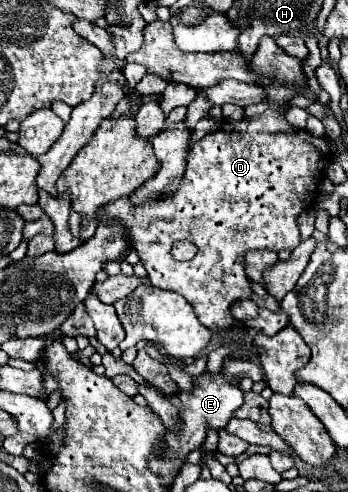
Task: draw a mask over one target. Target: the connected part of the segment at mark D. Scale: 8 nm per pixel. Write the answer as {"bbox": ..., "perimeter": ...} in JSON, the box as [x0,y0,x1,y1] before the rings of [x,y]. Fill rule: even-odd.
{"bbox":[101,37,331,345],"perimeter":[[[263,37],[251,59],[251,69],[269,77],[277,77],[277,85],[265,87],[267,99],[263,103],[245,107],[243,121],[225,121],[223,129],[207,133],[203,139],[191,145],[187,157],[187,171],[175,193],[165,195],[157,201],[147,201],[145,205],[131,205],[129,197],[123,197],[121,201],[113,201],[113,205],[101,209],[101,223],[119,223],[127,229],[127,239],[131,247],[137,251],[143,267],[147,269],[149,283],[153,287],[169,289],[183,295],[195,309],[199,321],[215,335],[219,335],[225,345],[237,341],[237,327],[233,327],[235,319],[231,315],[231,305],[239,299],[249,299],[253,295],[253,291],[249,289],[251,281],[247,279],[243,269],[245,251],[293,251],[301,243],[297,217],[315,201],[325,159],[329,159],[331,153],[331,143],[327,139],[319,139],[307,131],[293,129],[285,121],[285,113],[281,111],[283,105],[299,93],[297,83],[305,79],[301,71],[303,63],[305,61],[299,61],[297,57],[283,53],[275,45],[273,37]],[[179,239],[197,245],[197,255],[191,261],[179,263],[171,257],[171,247]]]}

